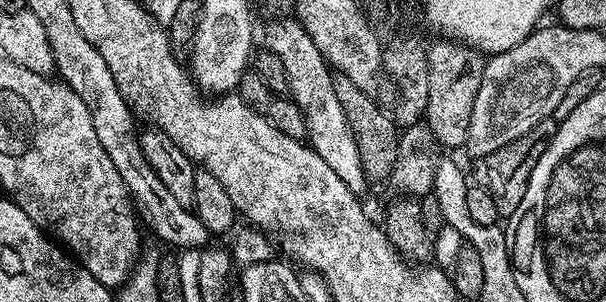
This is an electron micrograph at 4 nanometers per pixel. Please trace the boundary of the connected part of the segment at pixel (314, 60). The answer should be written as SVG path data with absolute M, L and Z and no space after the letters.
M270 24L266 28L265 47L280 58L287 75L288 96L300 108L304 122L308 143L324 162L328 162L330 169L340 177L340 182L348 186L355 194L362 194L368 187L364 174L364 166L360 166L360 150L356 150L356 138L352 138L352 130L348 126L348 118L344 118L344 106L336 99L335 73L326 59L316 50L316 42L308 38L301 24Z

